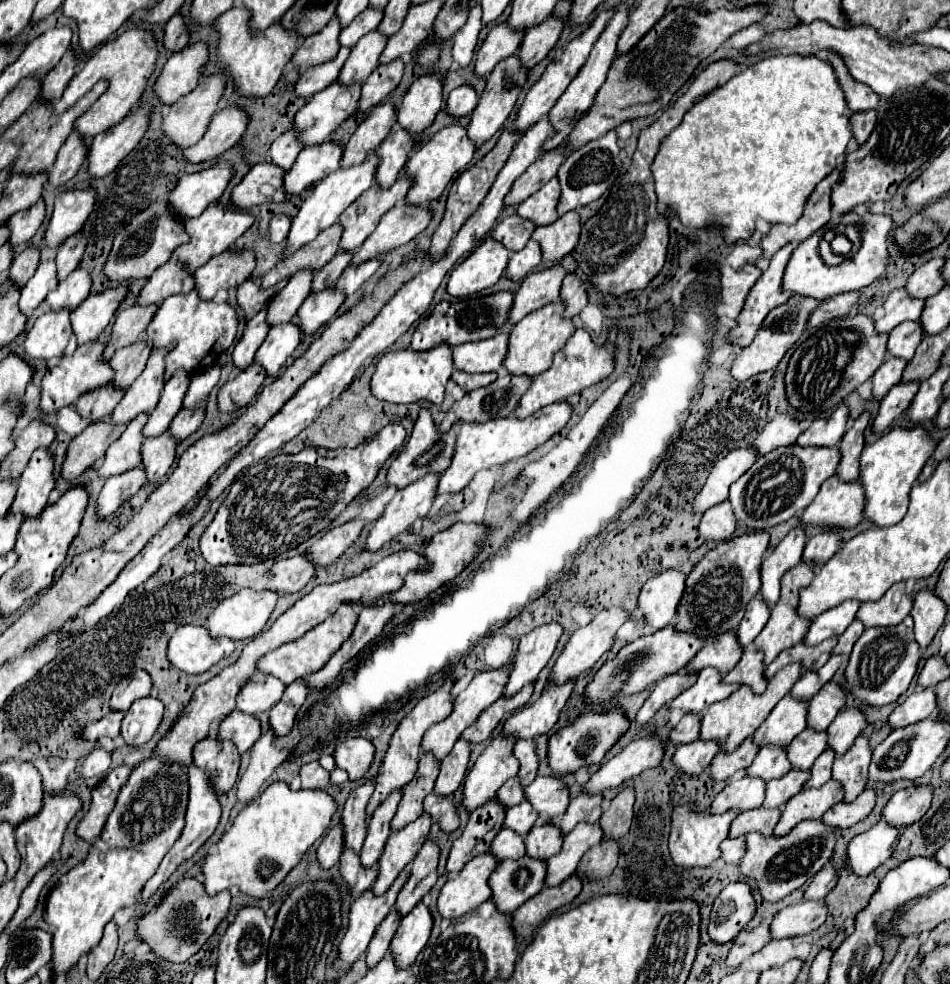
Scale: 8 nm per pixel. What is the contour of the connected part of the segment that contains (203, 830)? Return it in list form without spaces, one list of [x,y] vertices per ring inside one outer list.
[[[190,765],[190,795],[188,795],[188,809],[186,809],[186,825],[182,829],[182,835],[178,837],[178,841],[172,845],[172,849],[166,853],[166,857],[162,859],[158,871],[146,881],[146,885],[142,887],[140,893],[140,907],[146,907],[148,899],[154,895],[154,891],[186,861],[190,859],[206,841],[208,837],[214,833],[216,825],[220,821],[220,803],[216,799],[216,793],[208,781],[208,773],[204,773],[202,769],[196,769],[194,765]]]

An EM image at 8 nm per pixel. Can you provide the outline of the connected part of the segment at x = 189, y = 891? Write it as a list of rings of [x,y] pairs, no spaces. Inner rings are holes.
[[[186,877],[166,893],[162,903],[154,911],[146,913],[138,921],[138,935],[154,949],[154,953],[160,959],[182,963],[190,959],[208,941],[218,923],[228,915],[230,901],[232,901],[230,891],[210,897],[208,893],[204,893],[202,881]]]

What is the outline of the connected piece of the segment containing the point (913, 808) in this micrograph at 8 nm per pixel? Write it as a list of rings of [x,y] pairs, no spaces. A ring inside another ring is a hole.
[[[918,785],[914,795],[906,795],[900,789],[890,797],[888,805],[884,807],[882,819],[888,821],[892,827],[902,829],[902,827],[908,827],[908,825],[920,821],[920,817],[928,811],[930,803],[932,803],[930,785]]]

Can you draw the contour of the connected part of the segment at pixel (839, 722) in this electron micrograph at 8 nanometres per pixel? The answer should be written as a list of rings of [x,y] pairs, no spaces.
[[[846,709],[836,715],[836,719],[826,729],[828,735],[828,749],[832,749],[836,755],[842,755],[848,751],[852,741],[860,735],[864,729],[866,719],[858,709]]]

